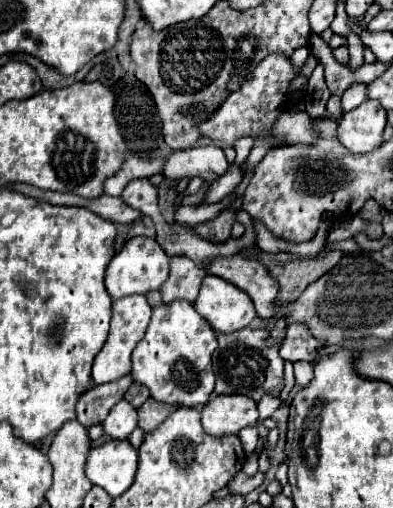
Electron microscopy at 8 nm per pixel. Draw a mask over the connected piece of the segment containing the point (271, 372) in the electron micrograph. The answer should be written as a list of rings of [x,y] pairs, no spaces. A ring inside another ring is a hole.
[[[245,327],[229,335],[217,335],[217,349],[213,351],[213,369],[215,369],[215,393],[241,393],[249,395],[255,401],[265,393],[279,395],[283,389],[283,359],[279,357],[279,347],[265,345],[267,329]]]

